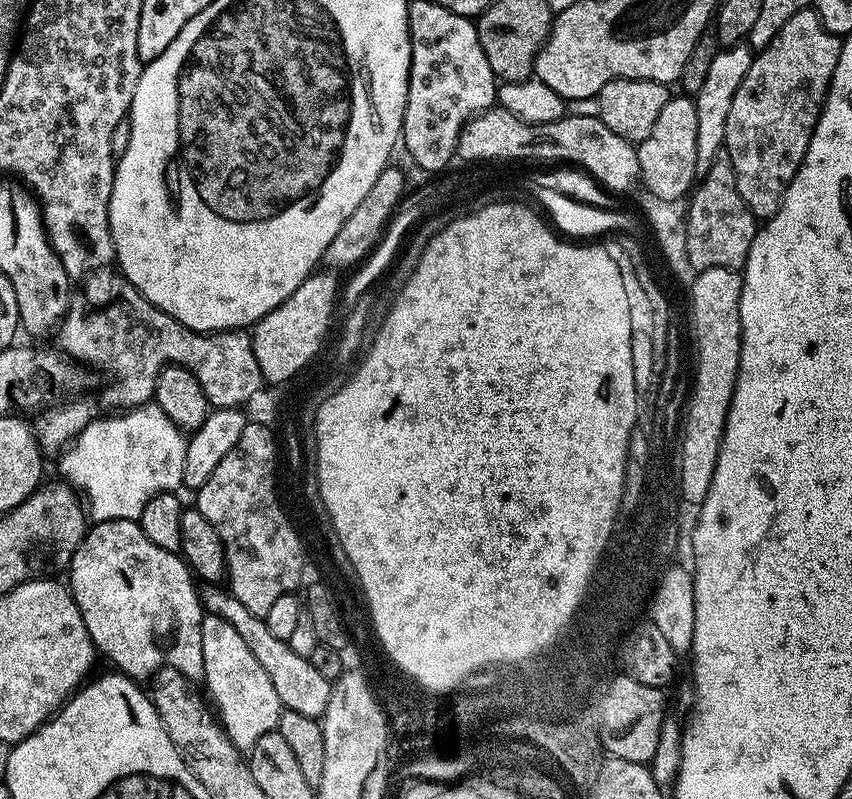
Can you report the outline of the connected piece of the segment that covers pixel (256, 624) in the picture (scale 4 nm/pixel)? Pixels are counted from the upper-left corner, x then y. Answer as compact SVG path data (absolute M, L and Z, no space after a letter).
M201 587L200 602L207 615L222 618L226 622L230 622L230 626L234 626L234 630L238 630L242 642L246 642L246 646L250 646L250 654L254 654L254 658L258 658L258 666L262 666L262 670L266 670L270 682L274 685L274 691L278 693L281 705L287 711L317 718L323 717L326 706L330 702L333 681L322 678L322 674L318 674L318 670L314 670L308 657L296 654L288 641L274 638L274 634L270 634L270 626L266 626L264 617L250 614L250 610L246 610L246 606L242 606L242 602L238 602L238 598L234 598L234 594L223 587Z

